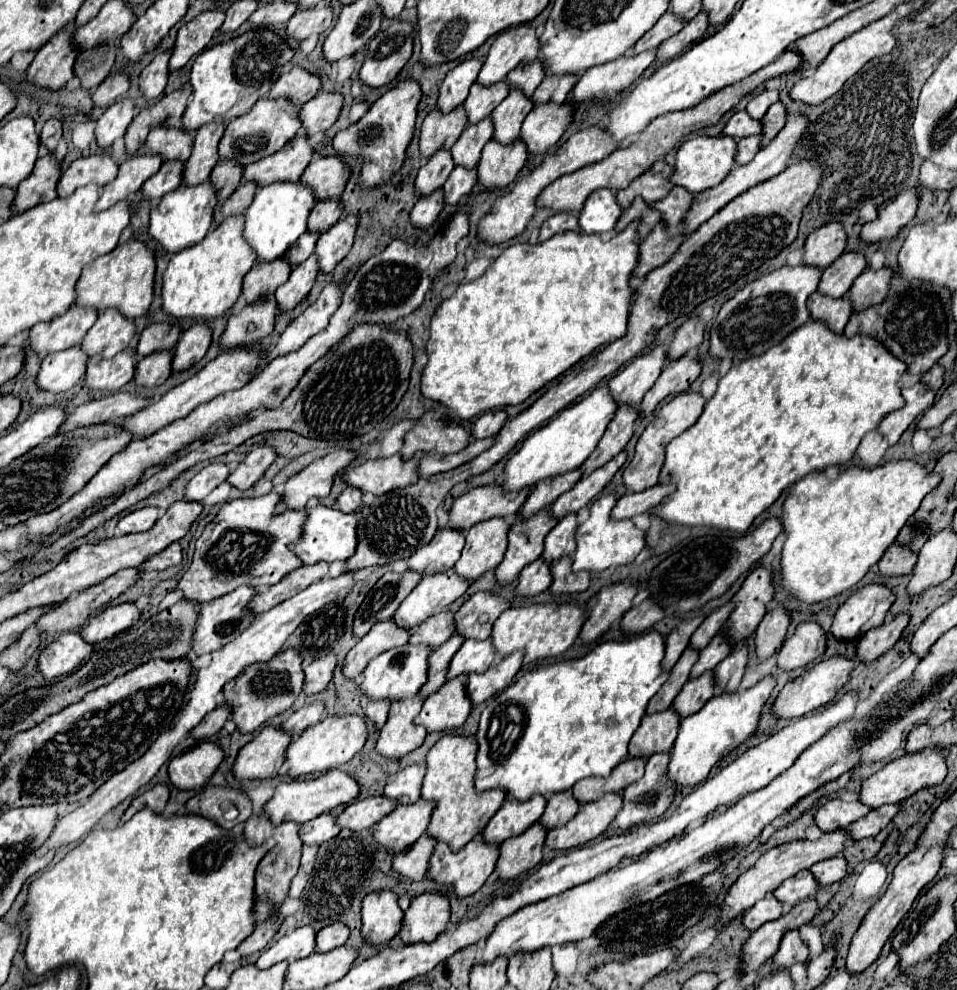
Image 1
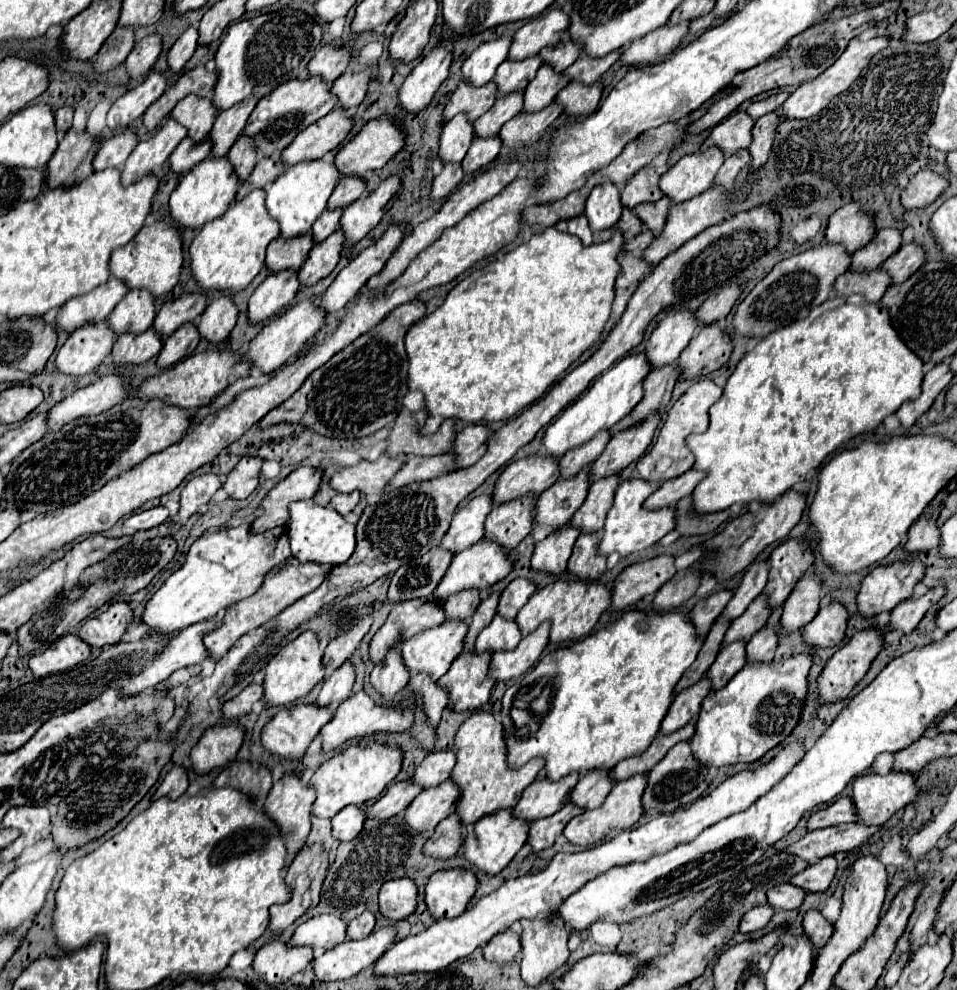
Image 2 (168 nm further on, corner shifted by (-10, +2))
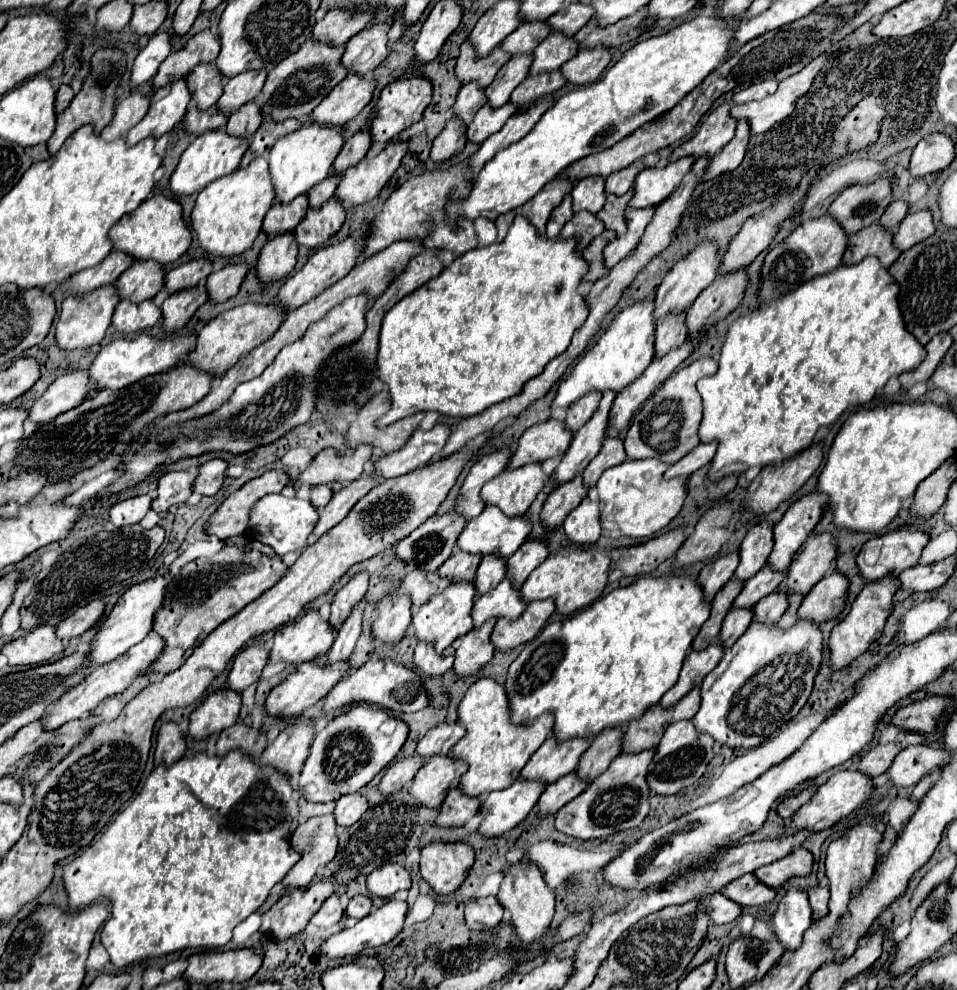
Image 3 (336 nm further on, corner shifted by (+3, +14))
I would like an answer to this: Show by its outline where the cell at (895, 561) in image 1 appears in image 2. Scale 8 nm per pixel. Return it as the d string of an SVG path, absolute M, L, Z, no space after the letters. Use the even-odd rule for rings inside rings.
M937 510L933 514L923 514L907 534L905 552L929 552L931 548L939 546L939 528L935 524Z

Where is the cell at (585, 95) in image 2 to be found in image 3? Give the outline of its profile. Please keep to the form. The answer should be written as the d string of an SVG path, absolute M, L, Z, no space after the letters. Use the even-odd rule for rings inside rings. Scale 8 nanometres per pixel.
M582 48L560 70L570 84L586 86L598 80L598 76L606 70L610 60L612 60L612 54L608 48Z

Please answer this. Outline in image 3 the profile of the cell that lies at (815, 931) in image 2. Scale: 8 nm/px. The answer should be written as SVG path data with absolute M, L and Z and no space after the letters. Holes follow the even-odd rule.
M812 886L808 890L810 906L812 906L812 916L814 918L824 918L828 914L828 900L830 900L830 890L824 886Z

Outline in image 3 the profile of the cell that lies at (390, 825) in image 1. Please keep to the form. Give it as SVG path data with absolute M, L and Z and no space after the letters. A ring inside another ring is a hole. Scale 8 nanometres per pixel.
M448 754L432 756L432 760L428 760L414 776L410 792L420 804L436 808L444 802L444 796L460 784L460 776L466 770L468 766L464 764L464 760L456 760Z

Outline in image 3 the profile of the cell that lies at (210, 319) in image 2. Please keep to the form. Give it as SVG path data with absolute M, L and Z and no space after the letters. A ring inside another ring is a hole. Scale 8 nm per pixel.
M246 262L228 264L222 270L212 272L208 276L208 282L206 282L210 298L214 302L226 302L230 296L234 296L238 292L246 274L248 274L248 264Z

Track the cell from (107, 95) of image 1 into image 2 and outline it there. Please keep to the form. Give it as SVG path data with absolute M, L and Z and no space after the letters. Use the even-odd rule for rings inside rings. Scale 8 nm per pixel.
M157 34L145 36L141 42L137 42L137 46L131 50L131 54L125 60L129 78L139 80L139 78L147 76L159 56L159 52L161 52L161 38Z

